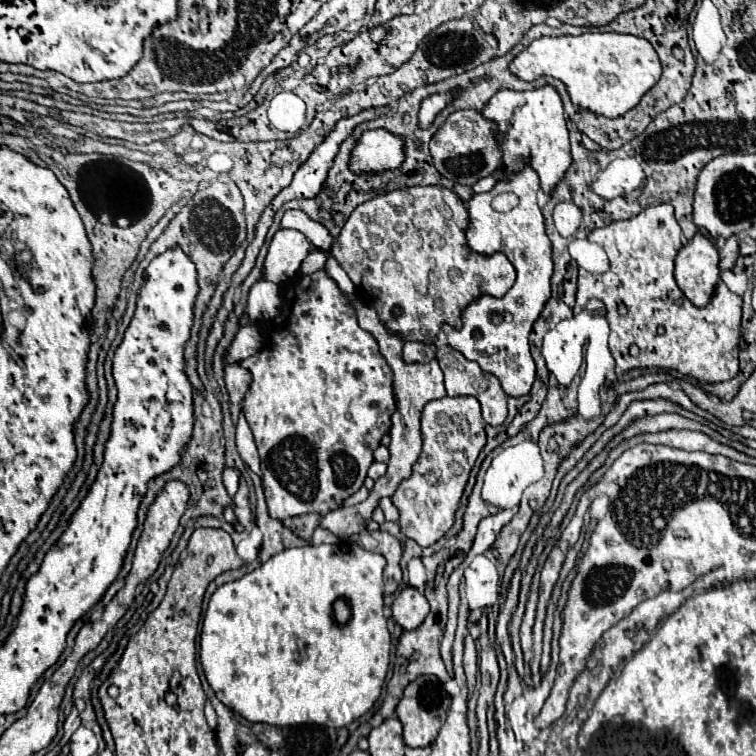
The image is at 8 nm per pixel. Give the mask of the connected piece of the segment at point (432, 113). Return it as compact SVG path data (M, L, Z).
M459 88L457 92L441 92L441 94L433 94L433 96L427 96L423 102L421 102L421 108L419 108L419 128L429 128L429 124L433 124L435 116L453 100L453 96L459 94Z

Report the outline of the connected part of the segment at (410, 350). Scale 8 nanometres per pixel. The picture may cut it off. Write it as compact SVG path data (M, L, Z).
M417 340L413 342L405 342L403 348L403 360L405 362L431 362L435 358L435 344L417 344Z

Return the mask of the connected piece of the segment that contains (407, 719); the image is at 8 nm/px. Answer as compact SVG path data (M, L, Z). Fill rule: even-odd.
M419 676L417 680L409 682L407 688L405 688L405 694L403 694L403 698L401 698L399 706L397 706L397 718L403 724L403 740L405 740L405 744L411 746L411 748L429 746L437 738L441 726L445 724L449 704L451 704L451 698L445 692L443 684L435 676Z

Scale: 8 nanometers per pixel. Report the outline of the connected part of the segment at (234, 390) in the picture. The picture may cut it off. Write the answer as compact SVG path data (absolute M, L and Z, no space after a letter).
M231 364L231 366L225 366L225 386L227 386L227 392L229 392L229 400L231 400L231 418L233 418L233 424L237 422L237 416L241 412L241 400L247 392L247 386L251 382L251 376L245 368L241 368L239 364Z

